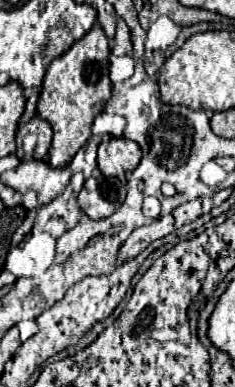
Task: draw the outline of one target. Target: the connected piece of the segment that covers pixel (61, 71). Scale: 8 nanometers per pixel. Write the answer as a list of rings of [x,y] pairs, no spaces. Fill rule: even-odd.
[[[93,26],[81,40],[77,40],[65,54],[55,58],[43,78],[37,114],[53,128],[53,144],[47,162],[53,168],[63,168],[71,162],[77,150],[89,140],[91,124],[103,112],[105,102],[111,98],[109,80],[109,40],[101,26]]]

